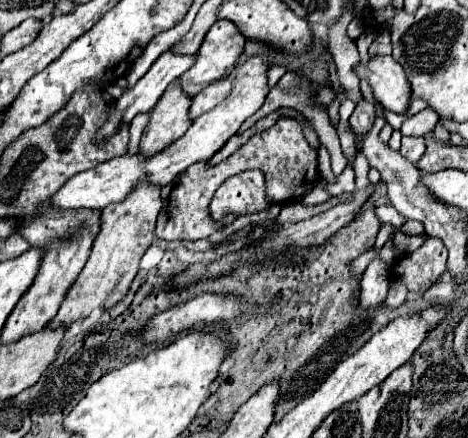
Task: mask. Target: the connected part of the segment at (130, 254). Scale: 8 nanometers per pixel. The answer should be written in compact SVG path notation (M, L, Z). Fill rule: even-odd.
M139 186L127 202L119 202L115 206L107 206L101 210L101 230L95 236L89 260L81 270L79 278L69 288L59 312L55 318L47 322L47 328L69 328L79 318L87 318L95 308L111 310L119 300L125 298L145 250L153 242L157 214L163 206L159 196L159 188L155 186Z

